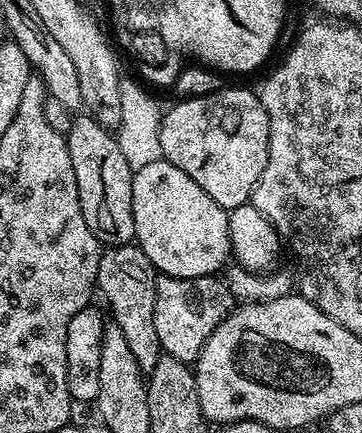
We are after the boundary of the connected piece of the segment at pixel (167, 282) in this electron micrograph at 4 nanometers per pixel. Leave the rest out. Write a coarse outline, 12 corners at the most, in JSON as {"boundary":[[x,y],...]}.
{"boundary":[[160,275],[157,338],[194,365],[236,307],[226,279]]}

